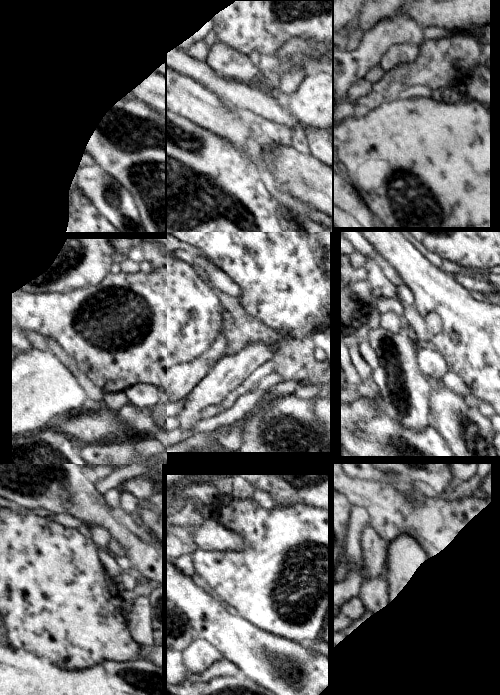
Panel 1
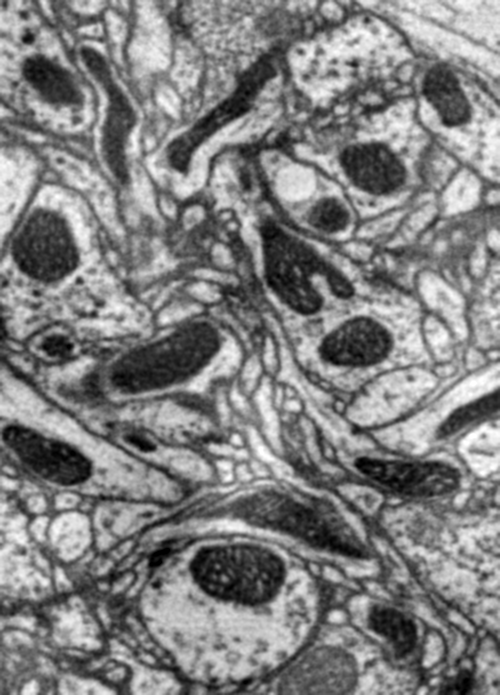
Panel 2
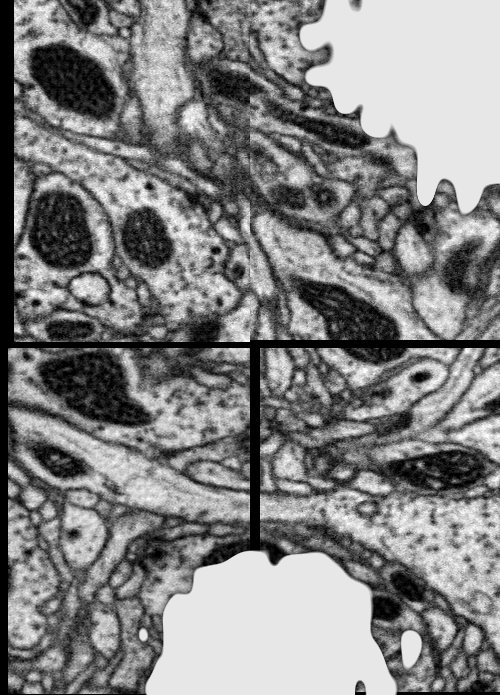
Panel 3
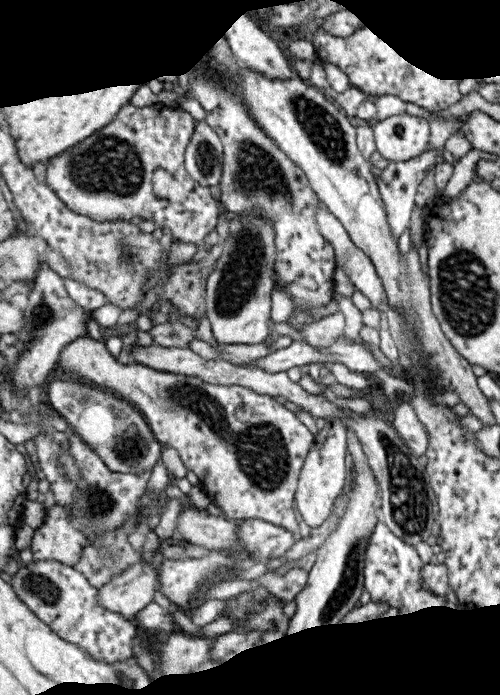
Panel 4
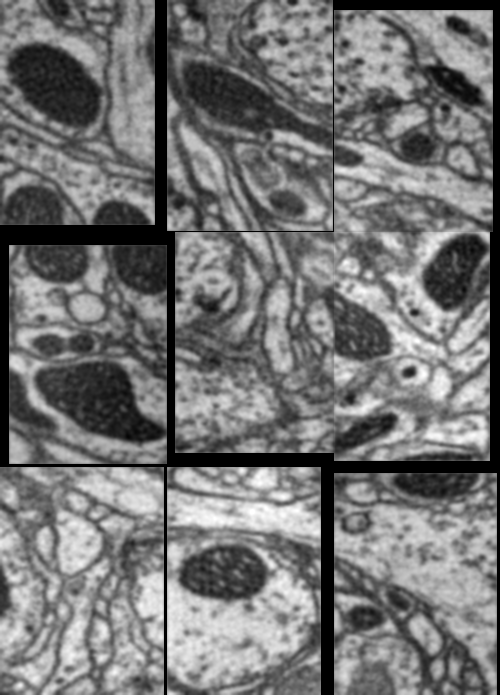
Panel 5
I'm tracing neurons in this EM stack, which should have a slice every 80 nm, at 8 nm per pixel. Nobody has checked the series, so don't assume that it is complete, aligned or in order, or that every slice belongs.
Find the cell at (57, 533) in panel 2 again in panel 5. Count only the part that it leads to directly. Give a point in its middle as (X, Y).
(79, 544)

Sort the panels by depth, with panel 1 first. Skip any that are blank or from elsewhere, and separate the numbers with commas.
1, 5, 3, 4, 2

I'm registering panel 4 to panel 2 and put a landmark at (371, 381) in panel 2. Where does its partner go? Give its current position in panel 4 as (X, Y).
(305, 460)

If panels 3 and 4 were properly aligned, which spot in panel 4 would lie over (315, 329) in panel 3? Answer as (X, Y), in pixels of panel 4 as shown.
(251, 413)

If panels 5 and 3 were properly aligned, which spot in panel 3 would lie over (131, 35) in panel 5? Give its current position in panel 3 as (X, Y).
(157, 36)

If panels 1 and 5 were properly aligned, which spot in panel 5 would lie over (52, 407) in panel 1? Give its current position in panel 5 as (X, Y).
(174, 145)

